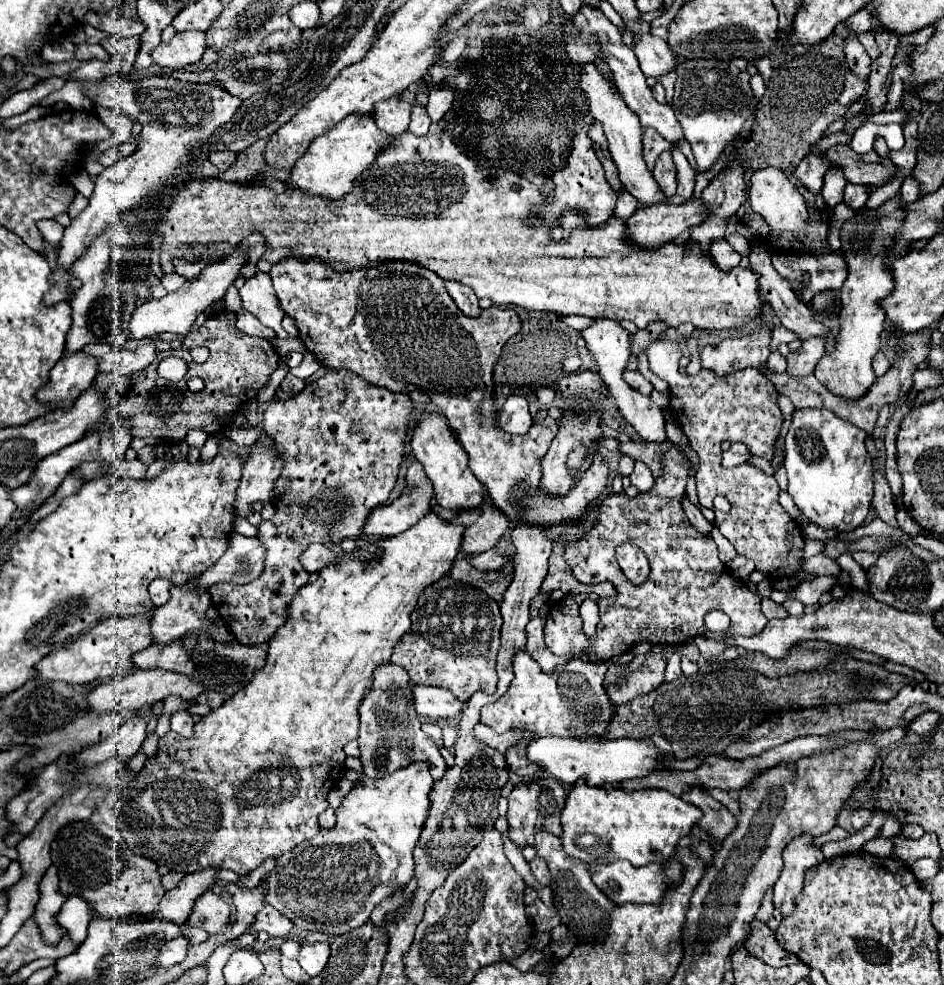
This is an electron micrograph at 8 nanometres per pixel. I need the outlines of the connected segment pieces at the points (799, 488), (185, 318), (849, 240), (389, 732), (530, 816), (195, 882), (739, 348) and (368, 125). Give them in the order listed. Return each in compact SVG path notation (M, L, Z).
M803 408L793 414L793 424L785 438L789 494L799 512L823 530L853 532L869 514L873 500L873 460L865 450L865 438L865 430L825 408Z
M235 250L221 262L213 262L201 270L201 274L193 280L187 280L177 292L171 292L159 300L147 300L139 304L131 316L129 322L129 336L131 340L145 340L145 338L155 338L159 334L177 334L177 336L187 336L195 318L207 308L207 304L213 304L217 300L223 300L223 294L227 288L235 282L239 276L241 268L247 264L247 256L241 250Z
M899 194L891 200L887 200L885 204L881 204L877 210L871 210L863 216L857 216L857 218L851 218L843 224L841 228L841 252L847 260L847 266L849 266L849 276L843 284L843 288L839 290L839 296L841 296L841 306L843 310L839 312L839 336L837 336L837 344L835 344L835 350L833 352L825 352L821 356L821 360L817 362L815 366L815 378L833 394L837 396L843 396L847 400L857 400L861 398L869 388L871 384L875 382L875 372L871 368L871 362L875 358L875 354L879 352L881 348L881 334L883 330L887 328L887 322L885 322L885 310L879 308L877 300L879 298L885 298L891 288L893 288L893 276L889 272L889 268L883 266L883 256L885 256L885 246L891 244L891 236L901 228L905 220L905 212L903 208L899 206Z
M385 662L385 666L377 666L373 672L373 690L365 694L359 706L359 750L361 762L365 768L365 776L381 778L399 768L405 768L413 762L425 762L435 780L441 780L447 766L439 754L437 744L421 730L421 718L413 710L413 694L411 680L405 674L405 668L393 662Z
M553 778L517 784L509 794L509 812L507 812L511 842L519 848L531 846L537 830L545 830L555 836L561 836L561 810L565 806L565 798L567 798L565 786Z
M211 866L199 872L187 874L173 890L169 890L159 904L159 918L169 918L177 924L185 924L197 898L219 882L219 868Z
M765 322L761 328L743 338L725 338L715 346L705 346L701 350L701 366L719 374L719 378L749 366L761 368L771 354L769 344L773 328L773 322Z
M351 114L349 118L341 120L341 124L337 124L333 130L323 136L317 136L311 142L309 150L293 166L285 184L289 188L299 188L305 194L317 194L325 200L339 200L353 188L353 180L357 178L357 174L371 166L375 156L389 144L389 136L375 126L373 116Z

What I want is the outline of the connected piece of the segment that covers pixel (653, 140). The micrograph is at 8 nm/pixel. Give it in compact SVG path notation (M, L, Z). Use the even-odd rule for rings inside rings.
M647 128L643 138L645 138L645 162L647 162L649 170L653 170L657 156L665 150L673 150L673 144L667 142L663 136L659 136L657 130L653 130L653 128Z

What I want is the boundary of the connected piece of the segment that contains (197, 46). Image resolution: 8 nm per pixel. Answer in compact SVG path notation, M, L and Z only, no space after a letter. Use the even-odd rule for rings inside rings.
M187 30L187 32L177 32L169 42L161 42L151 56L159 66L183 68L199 62L205 48L207 48L205 32Z

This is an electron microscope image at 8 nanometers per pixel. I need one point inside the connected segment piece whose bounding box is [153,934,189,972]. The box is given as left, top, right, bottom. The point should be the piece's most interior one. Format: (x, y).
(174, 952)

